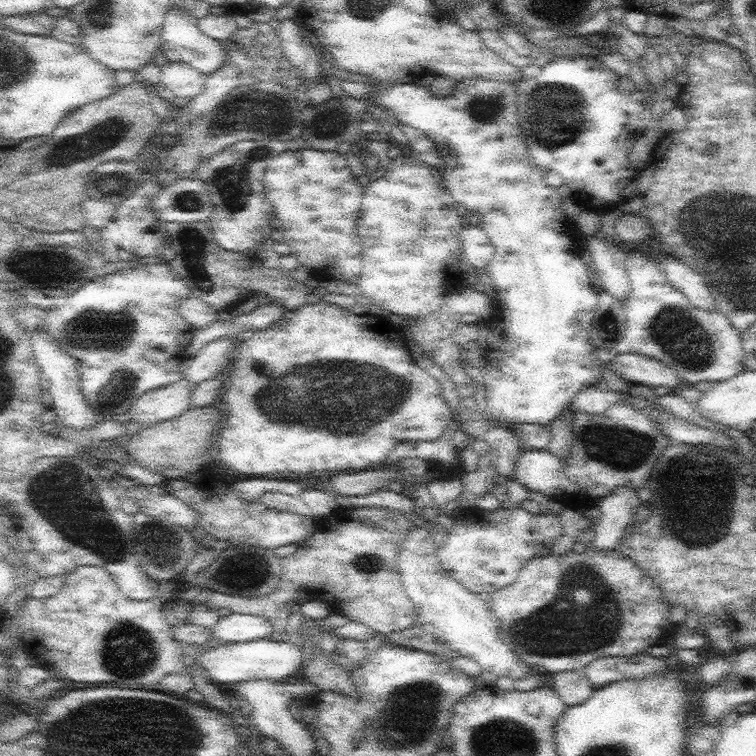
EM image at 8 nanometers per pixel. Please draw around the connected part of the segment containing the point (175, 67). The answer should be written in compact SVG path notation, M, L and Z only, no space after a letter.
M169 62L161 66L160 85L172 90L174 100L188 103L203 91L206 76L185 62Z

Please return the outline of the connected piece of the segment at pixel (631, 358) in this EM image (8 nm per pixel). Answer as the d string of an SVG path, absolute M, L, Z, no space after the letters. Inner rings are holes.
M616 355L612 362L602 365L632 384L648 386L653 390L656 387L676 390L676 386L687 386L684 377L674 372L674 368L646 355Z

